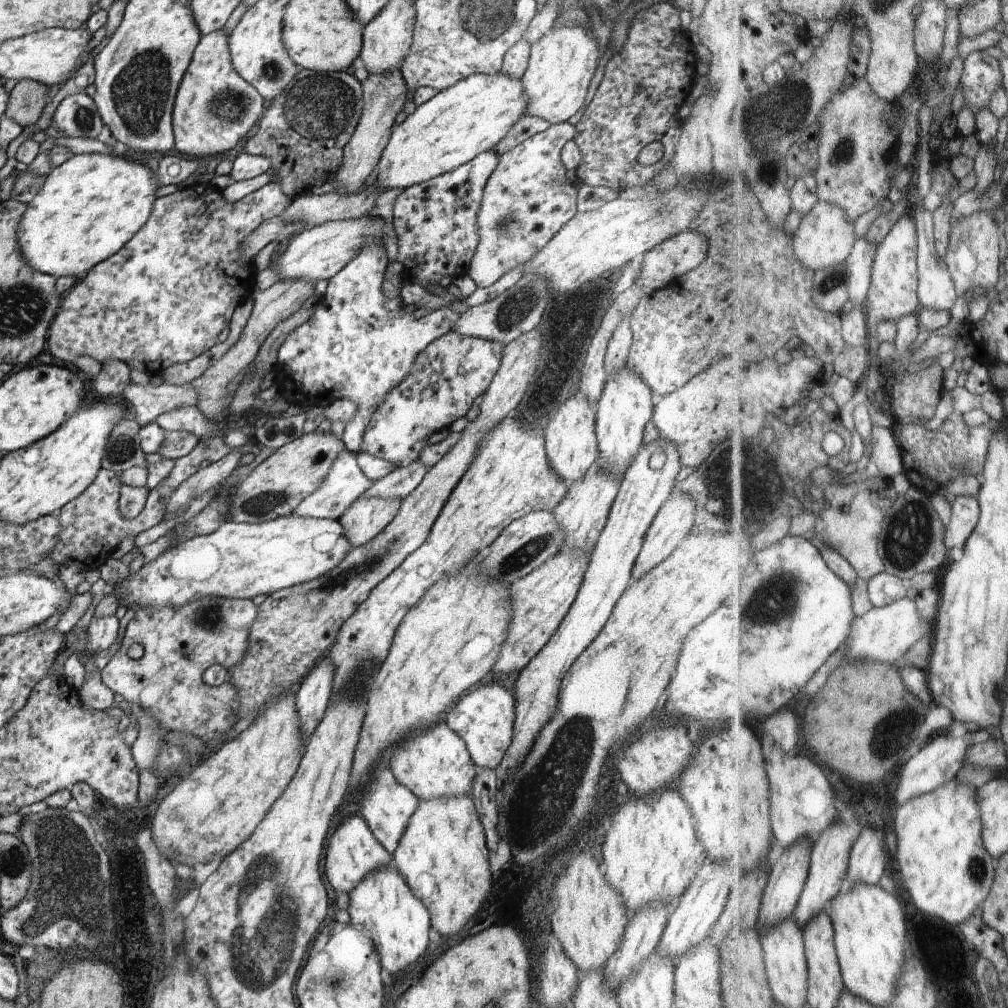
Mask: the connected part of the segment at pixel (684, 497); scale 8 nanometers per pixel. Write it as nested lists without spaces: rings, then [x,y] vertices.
[[[686,493],[671,494],[664,504],[656,513],[650,528],[647,530],[646,536],[642,541],[642,548],[635,560],[632,569],[631,580],[638,580],[640,576],[644,576],[648,570],[652,570],[659,565],[670,553],[688,536],[694,524],[695,504],[690,495]]]

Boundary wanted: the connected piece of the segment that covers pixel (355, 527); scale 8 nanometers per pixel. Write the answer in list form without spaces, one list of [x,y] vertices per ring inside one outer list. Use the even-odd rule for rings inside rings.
[[[360,497],[339,518],[351,548],[368,542],[382,532],[398,514],[403,498]]]

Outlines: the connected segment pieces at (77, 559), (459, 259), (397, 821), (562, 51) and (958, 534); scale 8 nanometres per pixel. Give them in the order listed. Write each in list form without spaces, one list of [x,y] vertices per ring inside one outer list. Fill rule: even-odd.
[[[220,435],[214,436],[207,440],[208,444],[200,440],[190,454],[176,459],[169,475],[150,490],[143,514],[133,519],[124,518],[119,511],[121,480],[114,471],[101,468],[94,482],[91,482],[90,486],[83,490],[78,498],[71,500],[61,508],[59,514],[61,532],[57,538],[58,542],[54,545],[53,550],[46,554],[46,557],[50,558],[55,564],[55,570],[57,571],[61,566],[68,567],[70,565],[77,567],[82,572],[98,569],[100,565],[106,562],[124,538],[128,538],[128,536],[136,537],[138,534],[142,534],[144,530],[148,530],[148,528],[162,522],[173,492],[182,482],[198,471],[204,461],[211,463],[220,460],[230,451],[236,450],[240,450],[242,453],[248,453],[248,450],[250,450],[255,456],[258,456],[267,448],[255,442],[230,449],[224,444],[222,437]]]
[[[484,151],[466,164],[430,180],[409,186],[397,197],[393,206],[393,224],[397,236],[397,260],[404,265],[406,282],[438,283],[446,274],[452,278],[464,275],[471,263],[479,243],[477,212],[480,208],[484,187],[494,169],[498,166],[499,155]]]
[[[384,766],[372,772],[370,780],[364,786],[364,796],[360,800],[359,814],[370,827],[372,834],[380,841],[380,844],[390,855],[396,850],[397,842],[401,840],[409,818],[417,809],[417,796],[399,783],[390,767]]]
[[[558,23],[550,29],[548,34],[539,38],[531,45],[531,55],[525,73],[522,76],[524,90],[527,96],[527,114],[538,116],[548,120],[552,125],[557,125],[567,121],[571,116],[575,116],[580,108],[584,106],[586,94],[590,80],[594,76],[598,60],[603,55],[598,49],[598,43],[592,35],[592,28],[587,26],[572,27],[568,24]]]
[[[960,495],[952,506],[952,519],[947,530],[947,546],[965,549],[976,532],[983,510],[979,497]]]

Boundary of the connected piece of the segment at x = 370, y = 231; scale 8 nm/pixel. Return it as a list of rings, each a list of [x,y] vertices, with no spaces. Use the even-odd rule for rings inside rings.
[[[362,215],[305,228],[290,238],[288,248],[276,264],[280,265],[280,279],[306,279],[316,285],[320,280],[332,278],[358,255],[363,247],[382,241],[383,224],[382,219],[369,219],[368,215]]]

